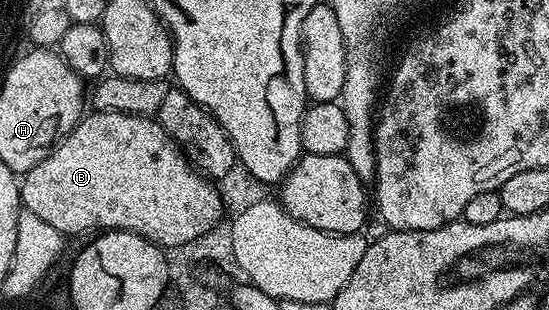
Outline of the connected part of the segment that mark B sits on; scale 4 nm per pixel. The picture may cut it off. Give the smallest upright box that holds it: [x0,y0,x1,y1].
[20,111,226,247]

